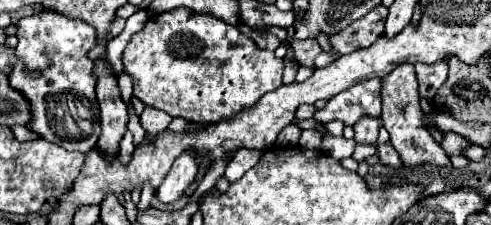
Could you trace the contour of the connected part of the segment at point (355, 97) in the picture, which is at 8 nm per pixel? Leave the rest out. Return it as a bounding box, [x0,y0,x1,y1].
[314,80,382,126]

